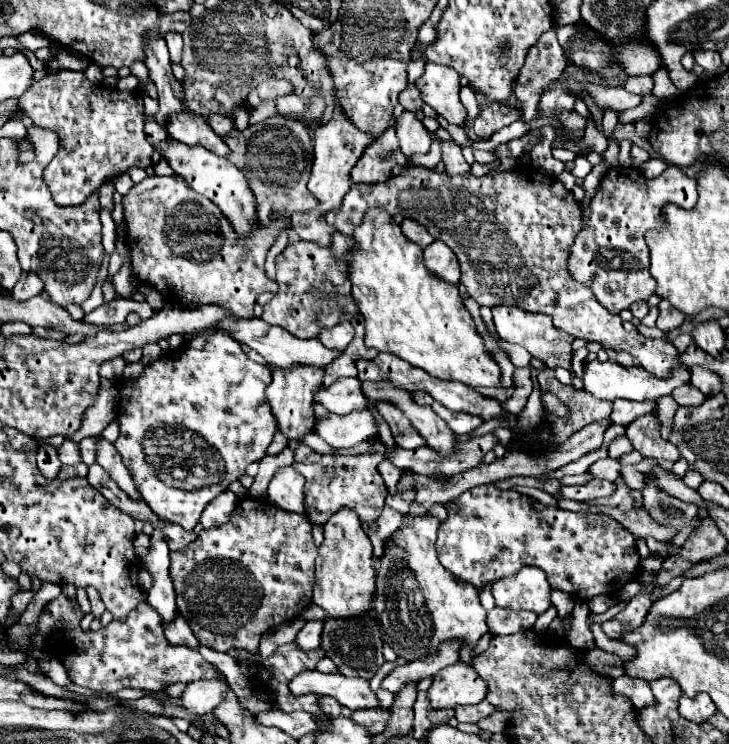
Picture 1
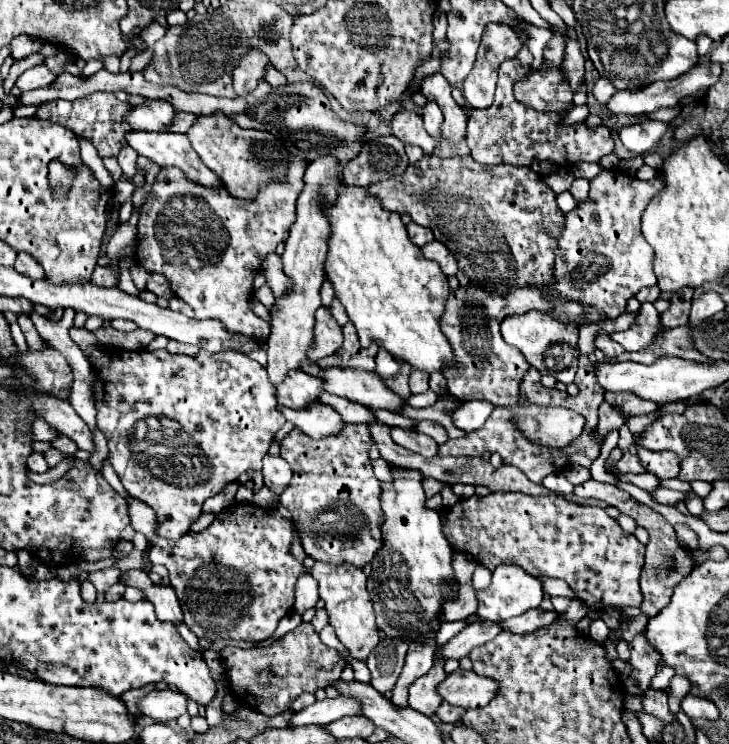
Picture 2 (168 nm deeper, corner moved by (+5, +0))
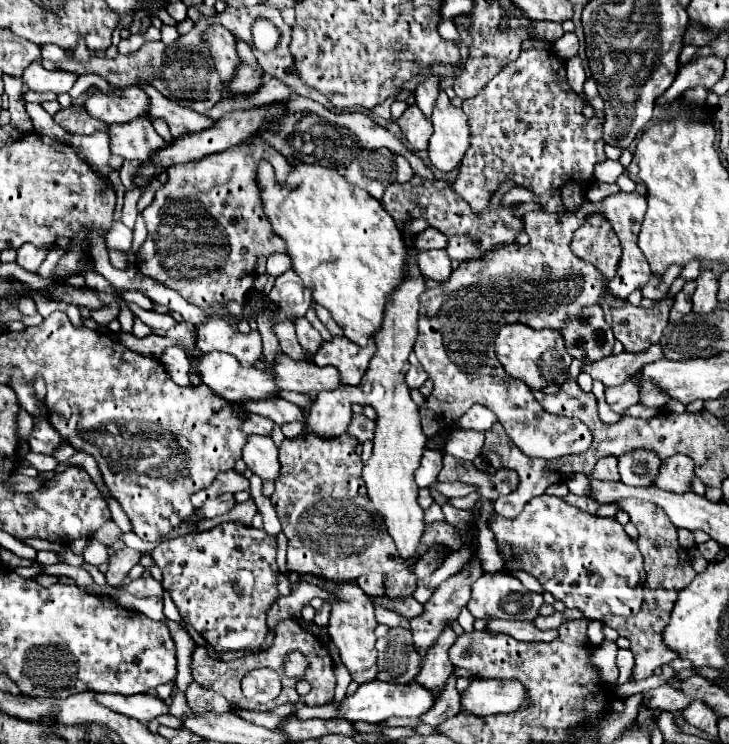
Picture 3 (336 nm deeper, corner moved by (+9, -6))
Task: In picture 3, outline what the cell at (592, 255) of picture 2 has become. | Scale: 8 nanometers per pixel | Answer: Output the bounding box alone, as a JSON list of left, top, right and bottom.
[414,192,652,460]

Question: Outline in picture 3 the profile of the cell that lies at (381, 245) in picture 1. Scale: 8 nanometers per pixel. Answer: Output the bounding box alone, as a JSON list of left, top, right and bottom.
[258,162,408,346]

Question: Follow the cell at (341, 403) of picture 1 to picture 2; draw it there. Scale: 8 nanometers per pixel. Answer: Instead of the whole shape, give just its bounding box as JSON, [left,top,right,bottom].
[276,370,322,408]

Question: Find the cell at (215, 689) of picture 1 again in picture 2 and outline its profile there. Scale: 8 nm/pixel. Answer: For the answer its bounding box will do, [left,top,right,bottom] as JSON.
[136,690,186,722]

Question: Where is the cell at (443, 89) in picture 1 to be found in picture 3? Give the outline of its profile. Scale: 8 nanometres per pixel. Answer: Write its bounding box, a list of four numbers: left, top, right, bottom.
[428,90,470,172]

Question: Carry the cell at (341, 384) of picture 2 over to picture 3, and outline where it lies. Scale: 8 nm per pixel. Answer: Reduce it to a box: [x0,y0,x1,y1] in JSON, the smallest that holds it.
[272,356,342,394]

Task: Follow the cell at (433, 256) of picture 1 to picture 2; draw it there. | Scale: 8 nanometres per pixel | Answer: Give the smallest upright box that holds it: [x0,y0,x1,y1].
[422,240,458,276]

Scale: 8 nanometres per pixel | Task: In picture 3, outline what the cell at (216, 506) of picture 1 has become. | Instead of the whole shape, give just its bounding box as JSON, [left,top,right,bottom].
[192,470,248,508]

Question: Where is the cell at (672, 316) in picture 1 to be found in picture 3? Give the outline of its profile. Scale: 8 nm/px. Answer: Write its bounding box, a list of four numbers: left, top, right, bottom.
[670,282,694,322]

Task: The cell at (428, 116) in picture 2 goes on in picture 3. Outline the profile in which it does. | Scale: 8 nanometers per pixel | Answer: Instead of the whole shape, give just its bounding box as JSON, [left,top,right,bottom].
[414,78,438,118]

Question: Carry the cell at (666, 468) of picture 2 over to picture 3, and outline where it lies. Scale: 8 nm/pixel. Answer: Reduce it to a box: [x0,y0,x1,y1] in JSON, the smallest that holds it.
[654,454,694,492]

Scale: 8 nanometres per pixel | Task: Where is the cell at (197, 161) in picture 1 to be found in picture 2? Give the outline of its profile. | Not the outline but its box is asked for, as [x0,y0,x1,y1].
[126,130,222,188]

